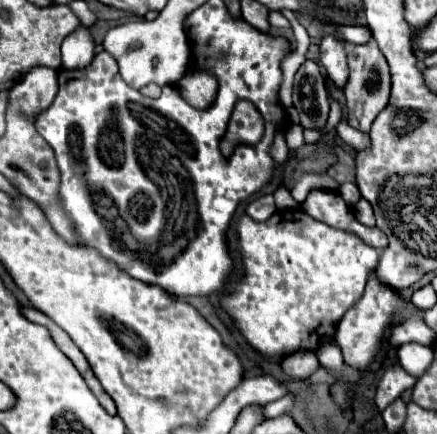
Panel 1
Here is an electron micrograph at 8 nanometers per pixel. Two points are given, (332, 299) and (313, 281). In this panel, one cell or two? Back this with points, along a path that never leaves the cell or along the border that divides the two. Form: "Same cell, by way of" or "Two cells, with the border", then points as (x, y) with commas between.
Same cell, by way of (320, 288)

